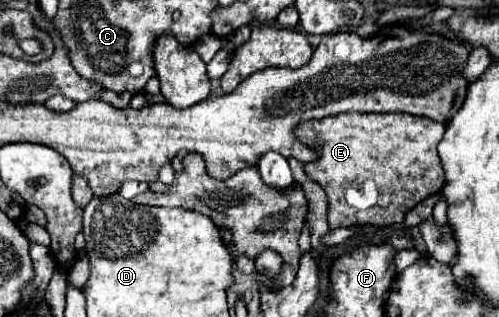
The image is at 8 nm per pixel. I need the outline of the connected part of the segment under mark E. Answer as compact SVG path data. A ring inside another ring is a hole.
M360 113L336 114L322 120L306 120L294 128L294 136L308 148L318 150L318 160L304 166L308 178L318 182L328 196L328 226L390 226L404 222L404 214L414 208L418 202L428 198L434 192L440 192L444 186L444 170L440 168L440 158L436 152L438 142L444 136L446 126L428 118L412 116L407 113ZM374 180L378 188L378 202L368 210L356 210L346 204L344 190L352 182Z

